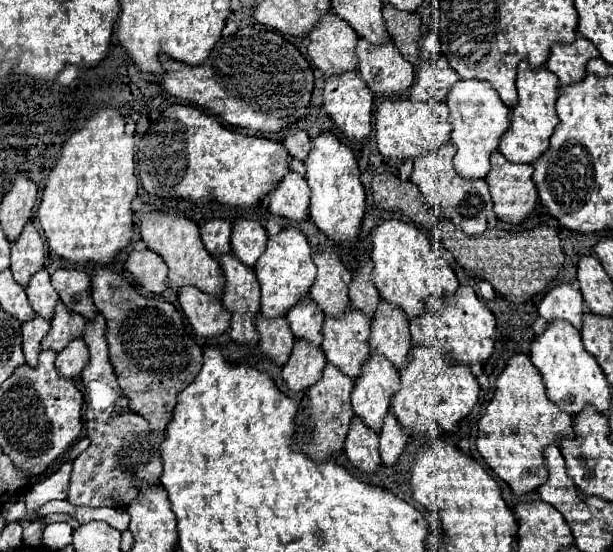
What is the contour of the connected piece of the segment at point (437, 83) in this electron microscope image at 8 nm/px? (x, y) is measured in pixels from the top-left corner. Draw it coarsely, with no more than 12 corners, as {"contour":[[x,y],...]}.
{"contour":[[444,57],[418,67],[410,97],[446,101],[458,73]]}

